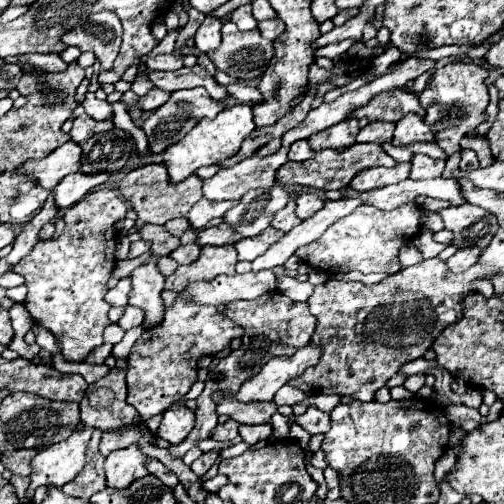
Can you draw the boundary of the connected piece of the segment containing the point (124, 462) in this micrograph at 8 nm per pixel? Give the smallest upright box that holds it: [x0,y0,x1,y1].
[105,444,149,488]

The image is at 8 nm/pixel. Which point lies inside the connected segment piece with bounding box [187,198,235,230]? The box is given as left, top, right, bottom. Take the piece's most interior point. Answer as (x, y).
(205, 210)

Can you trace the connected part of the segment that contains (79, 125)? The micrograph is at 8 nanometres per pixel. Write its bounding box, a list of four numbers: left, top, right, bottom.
[69,114,113,144]

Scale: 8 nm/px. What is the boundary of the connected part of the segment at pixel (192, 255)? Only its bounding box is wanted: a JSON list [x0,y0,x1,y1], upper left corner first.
[169,244,201,264]

